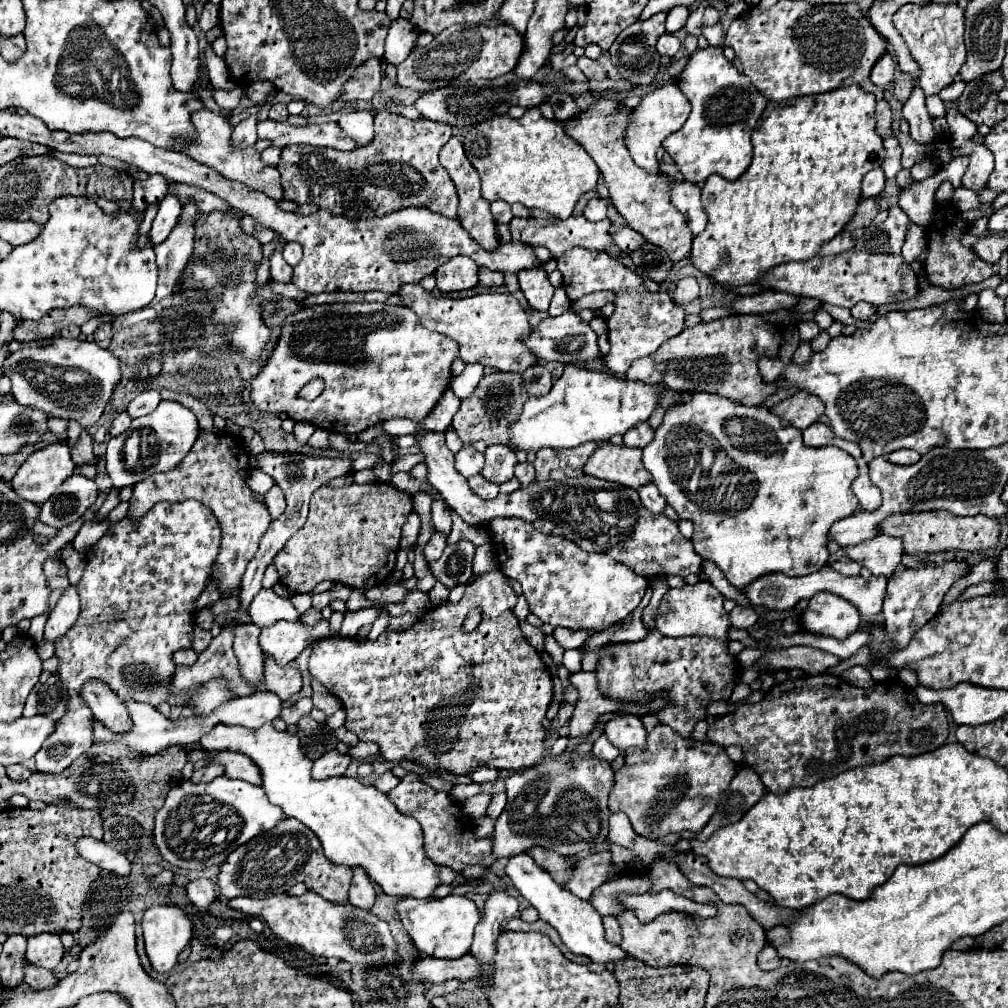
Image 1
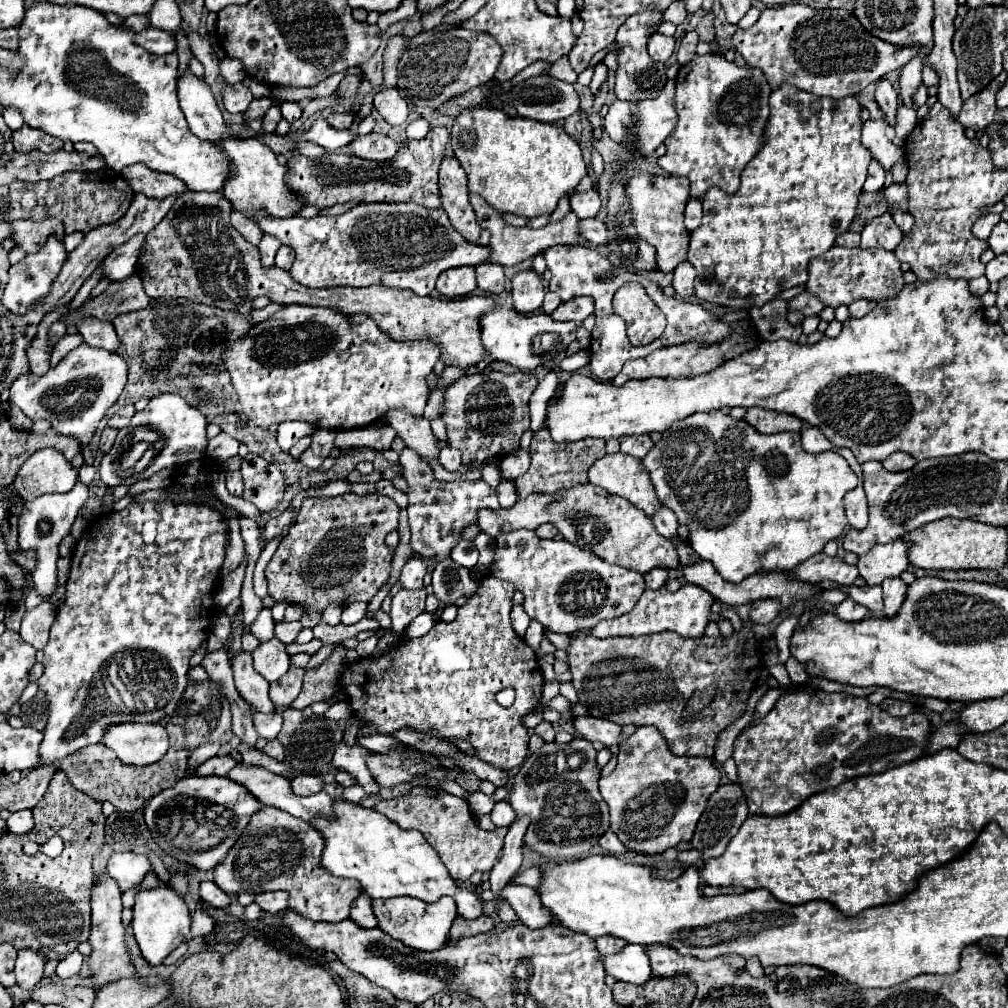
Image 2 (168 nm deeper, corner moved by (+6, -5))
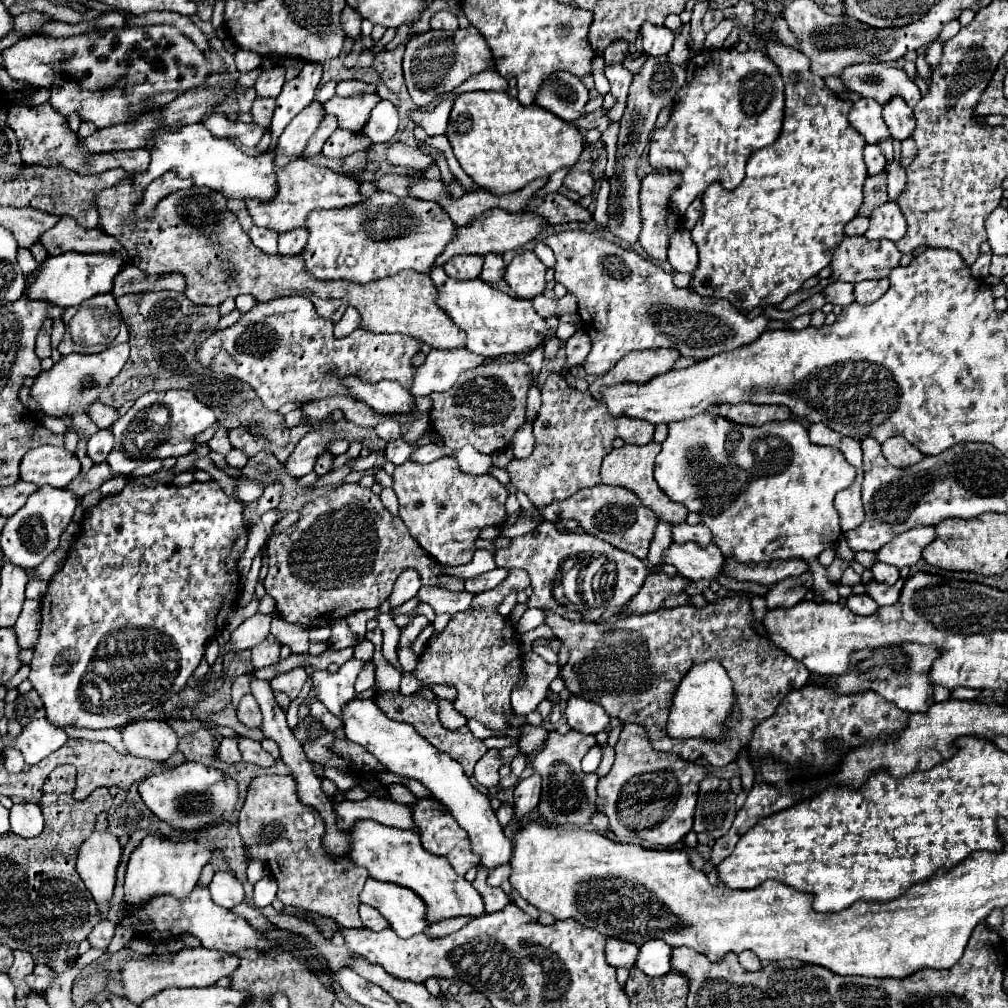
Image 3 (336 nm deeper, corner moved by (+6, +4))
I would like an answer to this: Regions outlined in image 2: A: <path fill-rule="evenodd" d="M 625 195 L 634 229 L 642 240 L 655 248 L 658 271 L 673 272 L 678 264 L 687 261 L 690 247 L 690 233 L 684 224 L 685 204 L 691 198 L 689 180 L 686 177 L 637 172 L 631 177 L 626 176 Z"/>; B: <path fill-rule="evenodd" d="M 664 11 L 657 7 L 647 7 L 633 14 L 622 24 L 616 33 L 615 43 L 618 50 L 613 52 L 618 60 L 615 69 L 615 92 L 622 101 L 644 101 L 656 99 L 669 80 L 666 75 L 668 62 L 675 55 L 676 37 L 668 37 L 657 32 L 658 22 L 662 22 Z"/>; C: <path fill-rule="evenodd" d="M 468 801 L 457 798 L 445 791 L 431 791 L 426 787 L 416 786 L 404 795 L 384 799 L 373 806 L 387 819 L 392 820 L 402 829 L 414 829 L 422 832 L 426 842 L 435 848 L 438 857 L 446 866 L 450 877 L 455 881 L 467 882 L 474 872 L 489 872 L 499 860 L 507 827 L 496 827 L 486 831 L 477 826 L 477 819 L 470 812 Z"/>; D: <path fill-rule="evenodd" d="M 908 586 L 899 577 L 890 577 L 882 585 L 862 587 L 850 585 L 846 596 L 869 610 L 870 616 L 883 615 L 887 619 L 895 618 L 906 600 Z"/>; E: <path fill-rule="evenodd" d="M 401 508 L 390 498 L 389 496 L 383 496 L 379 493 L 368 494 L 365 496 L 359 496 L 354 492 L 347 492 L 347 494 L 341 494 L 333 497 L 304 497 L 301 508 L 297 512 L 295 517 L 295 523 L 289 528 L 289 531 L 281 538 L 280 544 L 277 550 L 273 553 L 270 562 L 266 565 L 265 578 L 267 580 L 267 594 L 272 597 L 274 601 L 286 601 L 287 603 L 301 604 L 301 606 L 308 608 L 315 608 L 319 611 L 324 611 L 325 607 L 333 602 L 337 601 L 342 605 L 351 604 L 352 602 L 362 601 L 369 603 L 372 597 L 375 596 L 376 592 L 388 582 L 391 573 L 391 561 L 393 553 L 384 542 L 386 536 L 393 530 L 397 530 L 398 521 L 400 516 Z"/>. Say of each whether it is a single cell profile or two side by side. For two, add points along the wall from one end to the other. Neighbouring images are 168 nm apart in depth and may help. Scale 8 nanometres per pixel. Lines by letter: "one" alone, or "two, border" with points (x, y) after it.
A: one
B: two, border (656, 31), (648, 38), (646, 50), (652, 58), (667, 64)
C: one
D: two, border (881, 585), (882, 599), (882, 613)
E: one

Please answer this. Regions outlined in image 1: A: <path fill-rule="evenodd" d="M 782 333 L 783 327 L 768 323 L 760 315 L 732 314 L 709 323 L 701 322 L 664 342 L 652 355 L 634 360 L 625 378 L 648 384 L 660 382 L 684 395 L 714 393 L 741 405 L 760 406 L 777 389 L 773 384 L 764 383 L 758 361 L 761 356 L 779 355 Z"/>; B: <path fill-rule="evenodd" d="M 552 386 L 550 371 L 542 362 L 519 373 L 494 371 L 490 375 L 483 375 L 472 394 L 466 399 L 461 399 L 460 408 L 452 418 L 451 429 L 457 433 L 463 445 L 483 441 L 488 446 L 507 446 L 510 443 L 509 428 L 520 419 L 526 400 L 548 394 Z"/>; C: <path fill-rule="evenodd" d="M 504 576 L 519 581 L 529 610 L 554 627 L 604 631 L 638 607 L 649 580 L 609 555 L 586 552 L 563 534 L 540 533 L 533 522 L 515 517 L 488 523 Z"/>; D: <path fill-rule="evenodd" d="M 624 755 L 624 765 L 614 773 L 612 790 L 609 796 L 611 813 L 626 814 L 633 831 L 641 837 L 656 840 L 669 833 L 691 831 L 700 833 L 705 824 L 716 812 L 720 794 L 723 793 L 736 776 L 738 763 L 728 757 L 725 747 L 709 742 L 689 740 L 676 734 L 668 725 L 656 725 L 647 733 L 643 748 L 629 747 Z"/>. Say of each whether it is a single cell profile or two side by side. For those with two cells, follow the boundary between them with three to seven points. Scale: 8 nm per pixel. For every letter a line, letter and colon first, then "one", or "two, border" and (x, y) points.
A: one
B: one
C: one
D: one

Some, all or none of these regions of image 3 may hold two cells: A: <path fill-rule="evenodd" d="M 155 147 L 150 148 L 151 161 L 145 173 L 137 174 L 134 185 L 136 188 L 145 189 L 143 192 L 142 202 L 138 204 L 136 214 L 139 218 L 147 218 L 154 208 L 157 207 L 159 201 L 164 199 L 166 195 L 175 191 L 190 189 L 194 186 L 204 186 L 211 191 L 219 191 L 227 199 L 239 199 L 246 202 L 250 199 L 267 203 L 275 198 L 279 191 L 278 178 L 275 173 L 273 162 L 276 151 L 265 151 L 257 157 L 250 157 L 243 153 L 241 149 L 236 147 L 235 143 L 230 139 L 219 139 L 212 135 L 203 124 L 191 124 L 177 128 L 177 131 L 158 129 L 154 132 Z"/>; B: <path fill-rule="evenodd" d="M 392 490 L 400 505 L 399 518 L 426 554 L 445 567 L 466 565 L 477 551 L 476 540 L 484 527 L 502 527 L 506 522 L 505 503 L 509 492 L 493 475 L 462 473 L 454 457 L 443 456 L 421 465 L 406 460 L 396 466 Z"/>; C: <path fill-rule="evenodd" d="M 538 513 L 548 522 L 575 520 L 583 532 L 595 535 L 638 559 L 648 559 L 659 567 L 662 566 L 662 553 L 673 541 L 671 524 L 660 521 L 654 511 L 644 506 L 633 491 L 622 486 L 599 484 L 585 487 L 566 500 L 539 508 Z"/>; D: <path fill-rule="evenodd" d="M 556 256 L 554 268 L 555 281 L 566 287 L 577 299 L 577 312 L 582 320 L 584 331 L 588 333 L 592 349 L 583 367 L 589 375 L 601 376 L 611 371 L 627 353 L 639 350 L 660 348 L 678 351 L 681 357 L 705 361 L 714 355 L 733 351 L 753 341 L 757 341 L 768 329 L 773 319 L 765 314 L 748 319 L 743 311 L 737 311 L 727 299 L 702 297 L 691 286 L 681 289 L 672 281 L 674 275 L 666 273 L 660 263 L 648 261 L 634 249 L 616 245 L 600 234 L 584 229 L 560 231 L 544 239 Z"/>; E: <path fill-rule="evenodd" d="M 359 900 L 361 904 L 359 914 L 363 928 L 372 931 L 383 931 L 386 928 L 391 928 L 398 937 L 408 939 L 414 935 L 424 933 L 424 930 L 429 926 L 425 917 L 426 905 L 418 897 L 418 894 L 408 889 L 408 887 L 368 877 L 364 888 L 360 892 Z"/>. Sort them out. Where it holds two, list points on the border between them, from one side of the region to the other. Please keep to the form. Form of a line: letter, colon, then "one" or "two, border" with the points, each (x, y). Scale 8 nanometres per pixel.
A: two, border (193, 184), (187, 178), (179, 177), (171, 169), (156, 177), (145, 190)
B: one
C: two, border (658, 519), (649, 543), (647, 558)
D: one
E: two, border (361, 904), (367, 904), (375, 908), (389, 923), (390, 927)

